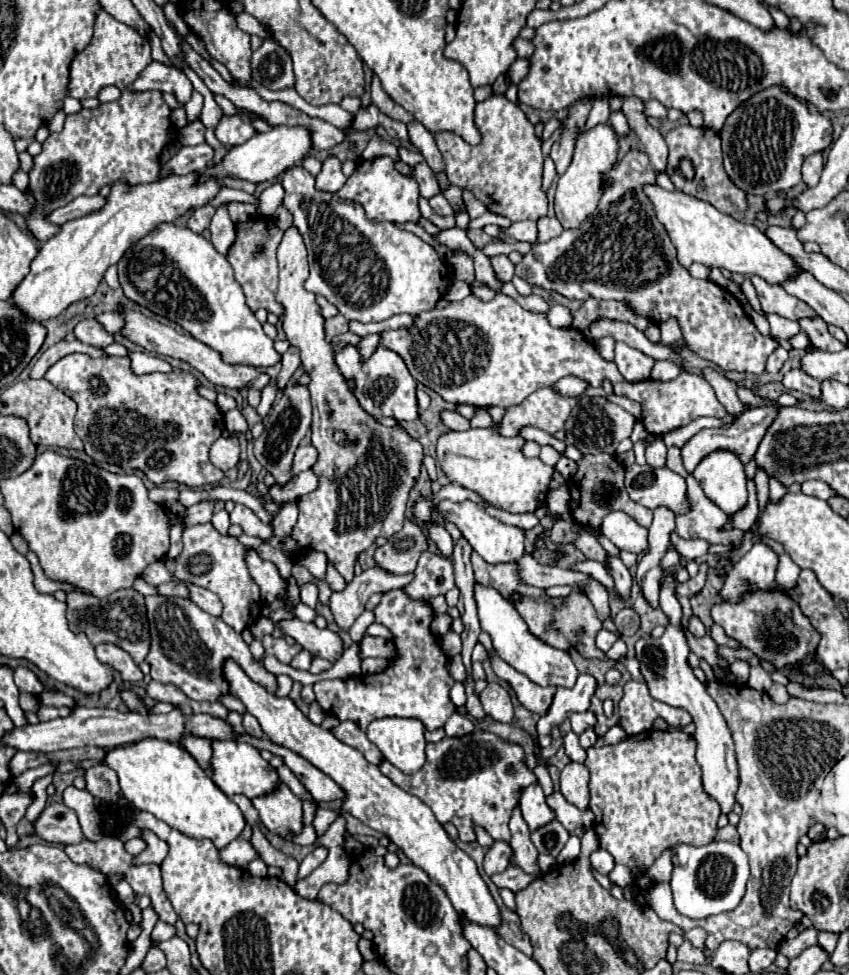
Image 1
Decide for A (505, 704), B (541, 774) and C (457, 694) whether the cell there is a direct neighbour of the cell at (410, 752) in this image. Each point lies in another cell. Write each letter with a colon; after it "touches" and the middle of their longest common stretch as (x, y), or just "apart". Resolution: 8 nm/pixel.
A: apart
B: apart
C: apart

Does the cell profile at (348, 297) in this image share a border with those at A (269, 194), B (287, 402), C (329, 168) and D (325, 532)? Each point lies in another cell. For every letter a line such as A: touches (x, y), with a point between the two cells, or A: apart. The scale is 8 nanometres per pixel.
A: touches (284, 193)
B: apart
C: touches (322, 190)
D: touches (307, 261)

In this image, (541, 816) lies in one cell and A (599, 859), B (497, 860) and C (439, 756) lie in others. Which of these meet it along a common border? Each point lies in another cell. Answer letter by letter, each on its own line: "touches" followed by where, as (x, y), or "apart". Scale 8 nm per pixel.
A: apart
B: apart
C: touches (523, 789)

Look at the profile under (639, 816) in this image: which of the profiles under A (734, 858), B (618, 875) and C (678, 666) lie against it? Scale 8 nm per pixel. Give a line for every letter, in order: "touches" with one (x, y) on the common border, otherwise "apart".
A: touches (692, 844)
B: touches (627, 866)
C: touches (701, 776)

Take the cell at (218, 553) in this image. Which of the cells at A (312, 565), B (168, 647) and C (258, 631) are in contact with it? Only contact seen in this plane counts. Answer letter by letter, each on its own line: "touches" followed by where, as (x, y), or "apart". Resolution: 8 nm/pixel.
A: apart
B: touches (229, 626)
C: touches (254, 621)

